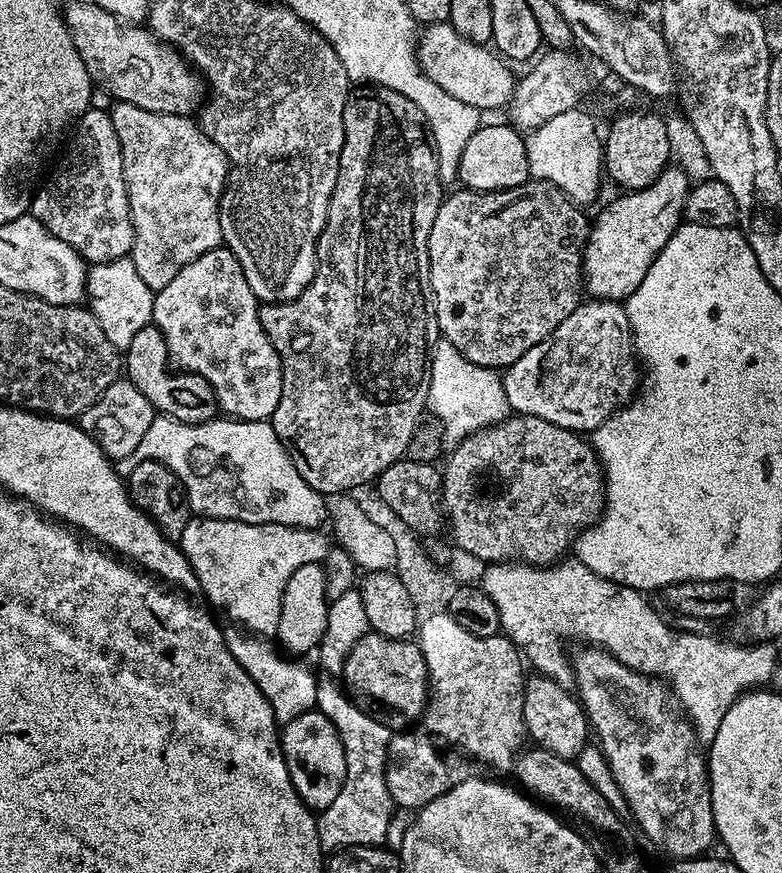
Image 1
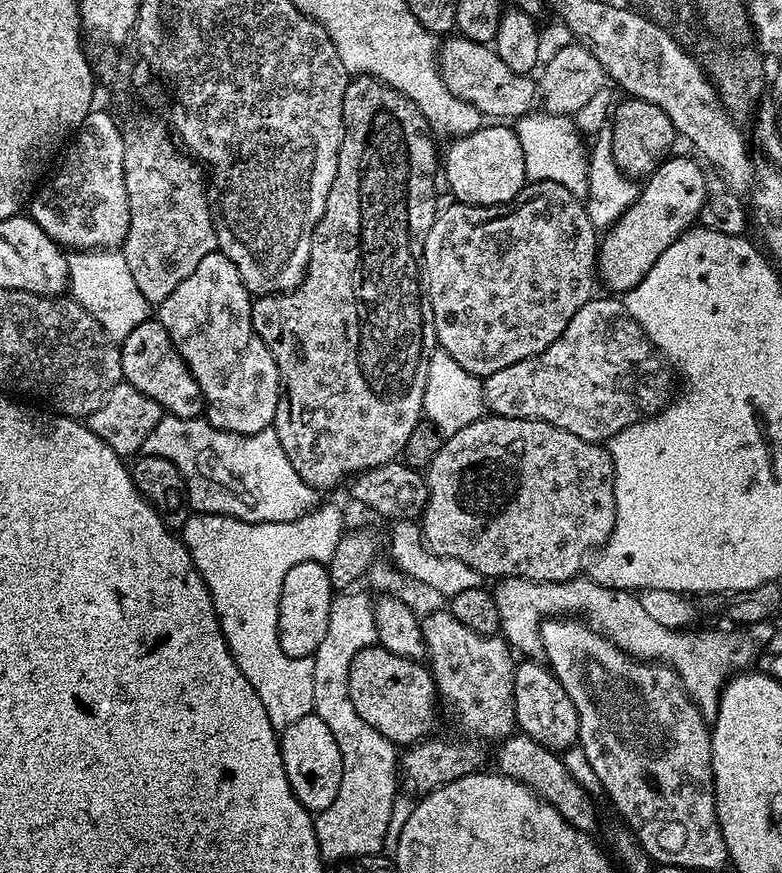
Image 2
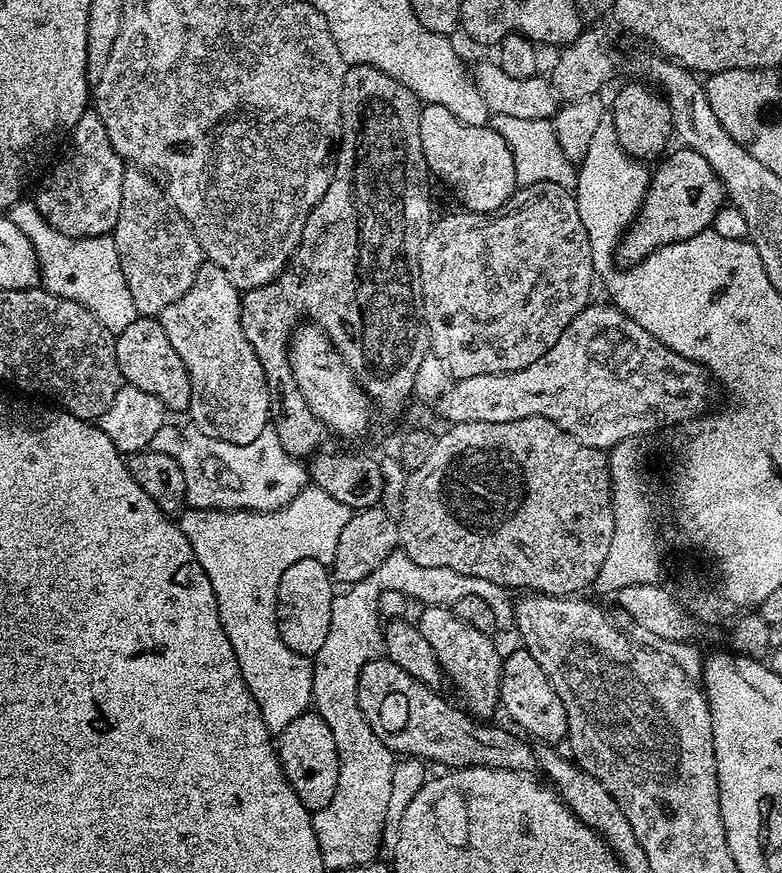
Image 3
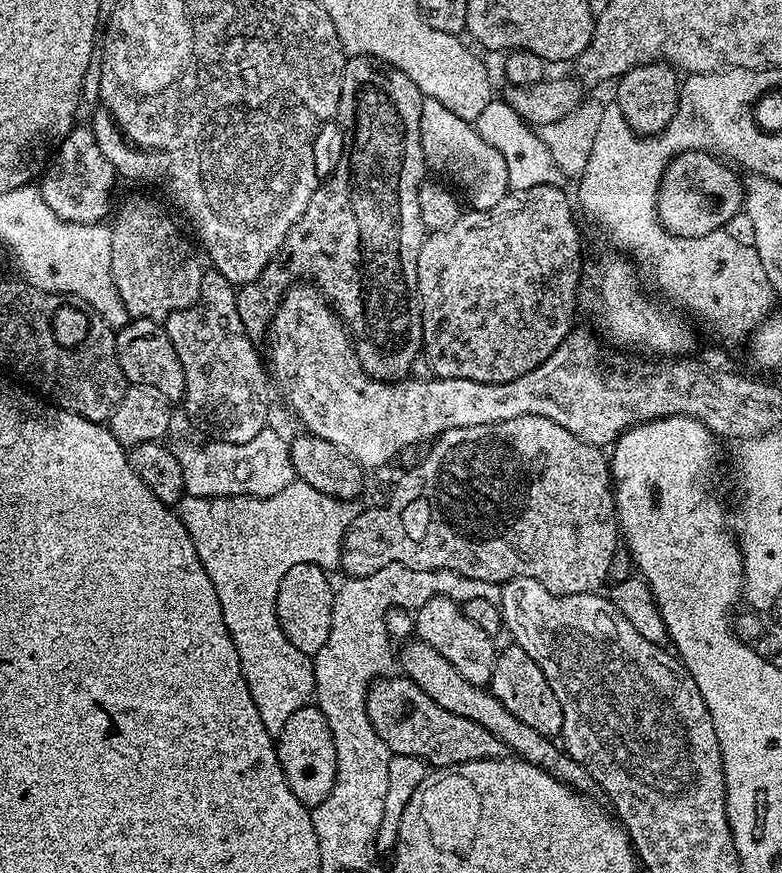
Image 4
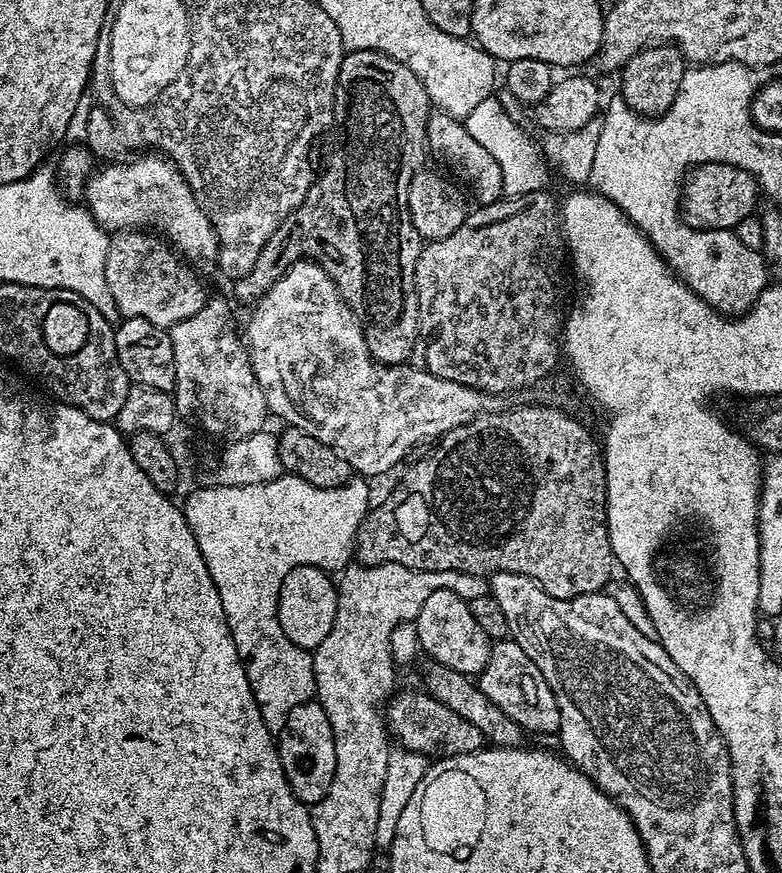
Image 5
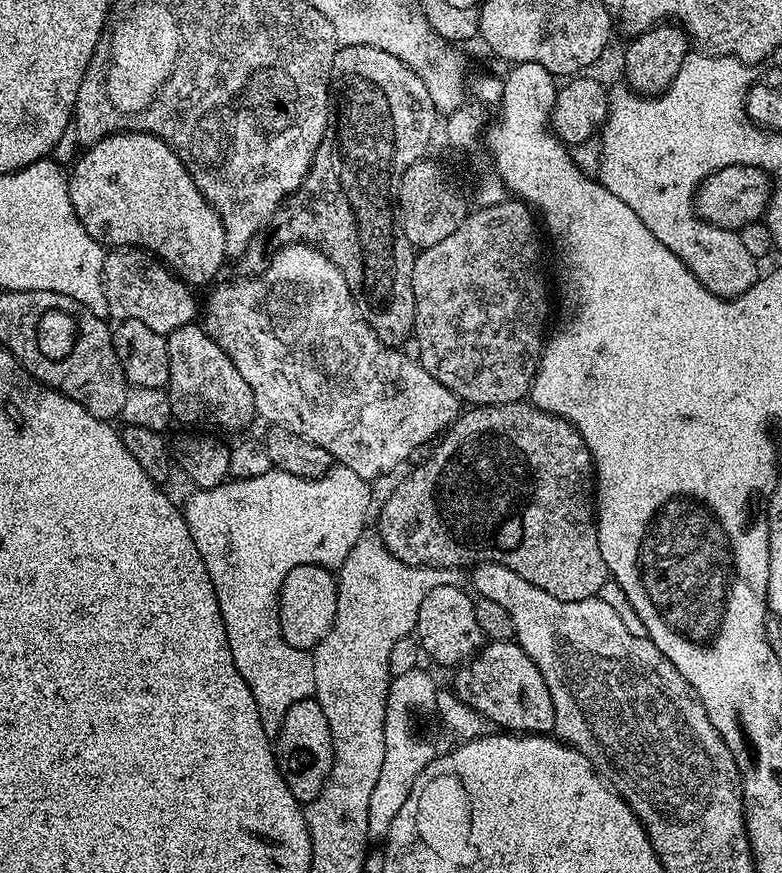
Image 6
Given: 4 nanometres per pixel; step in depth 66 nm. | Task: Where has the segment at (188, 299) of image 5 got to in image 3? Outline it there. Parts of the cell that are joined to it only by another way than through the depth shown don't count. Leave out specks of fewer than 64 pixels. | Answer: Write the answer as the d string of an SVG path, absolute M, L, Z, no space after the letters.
M135 166L124 174L122 210L118 214L114 239L126 286L130 286L141 316L159 317L170 302L178 302L178 298L194 286L194 278L206 260L192 227L168 200L165 189L145 169Z

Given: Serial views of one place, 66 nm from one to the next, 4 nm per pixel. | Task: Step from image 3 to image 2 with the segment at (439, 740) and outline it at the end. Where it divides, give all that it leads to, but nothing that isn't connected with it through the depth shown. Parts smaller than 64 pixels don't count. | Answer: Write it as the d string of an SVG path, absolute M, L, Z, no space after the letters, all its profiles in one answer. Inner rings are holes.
M379 646L363 648L354 662L350 662L348 685L354 710L394 745L411 746L425 739L436 724L436 684L421 661L402 658ZM513 734L495 745L496 764L499 775L509 776L527 785L532 792L542 797L566 822L570 822L580 831L591 833L596 824L596 808L588 797L588 792L572 777L572 772L560 761L561 757L551 748L534 742L534 738L523 734Z

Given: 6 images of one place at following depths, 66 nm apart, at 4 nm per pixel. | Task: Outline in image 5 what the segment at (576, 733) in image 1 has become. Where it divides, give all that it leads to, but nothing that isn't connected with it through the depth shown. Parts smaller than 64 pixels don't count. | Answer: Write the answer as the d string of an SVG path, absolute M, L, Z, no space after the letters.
M505 638L493 643L490 658L484 669L480 671L478 685L482 694L486 694L486 698L490 702L494 702L494 706L498 706L498 710L502 710L502 714L514 718L514 722L518 722L518 726L523 728L525 733L559 733L558 702L554 698L546 678L542 678L542 670L538 670L538 666L534 666L534 662L530 662L530 654L526 654L526 650L522 650L522 646L518 646L516 640Z

